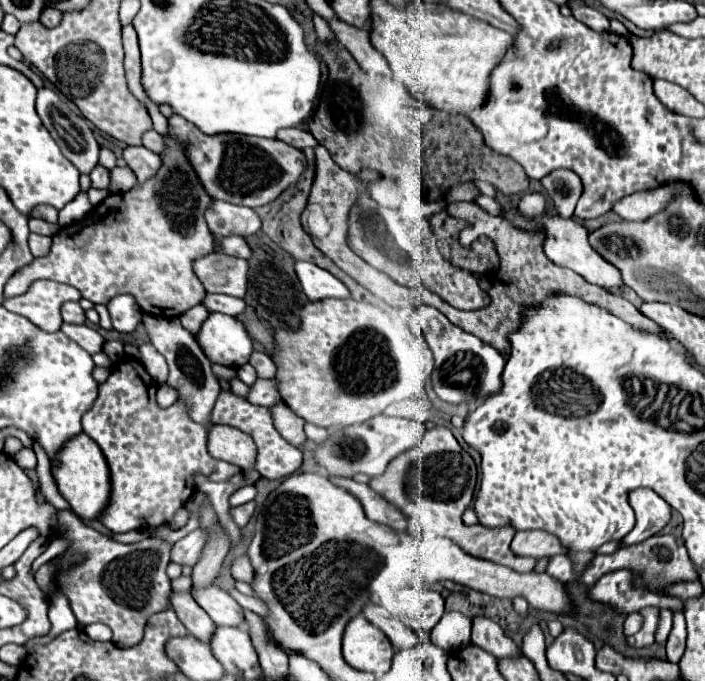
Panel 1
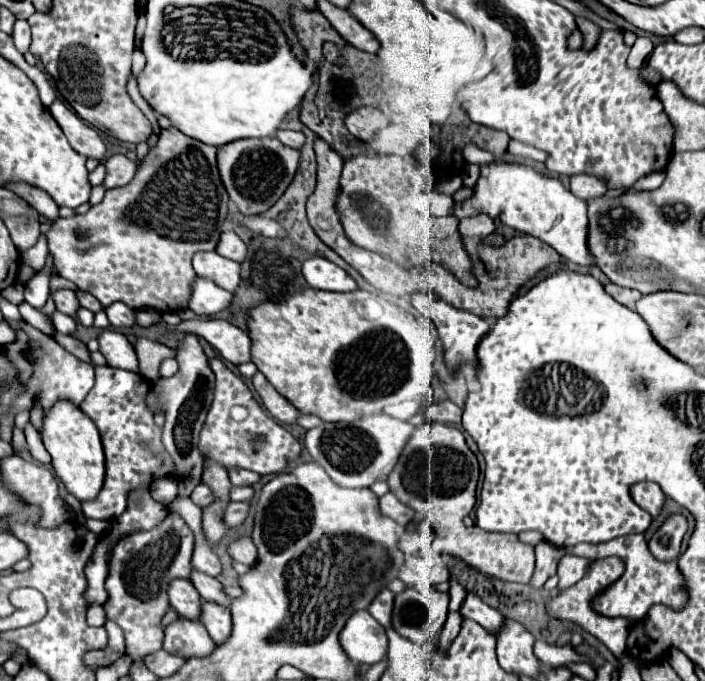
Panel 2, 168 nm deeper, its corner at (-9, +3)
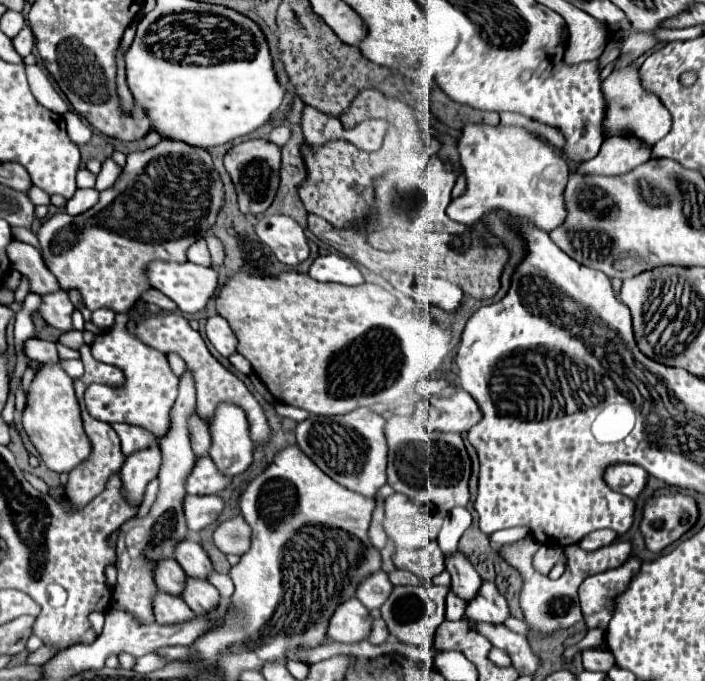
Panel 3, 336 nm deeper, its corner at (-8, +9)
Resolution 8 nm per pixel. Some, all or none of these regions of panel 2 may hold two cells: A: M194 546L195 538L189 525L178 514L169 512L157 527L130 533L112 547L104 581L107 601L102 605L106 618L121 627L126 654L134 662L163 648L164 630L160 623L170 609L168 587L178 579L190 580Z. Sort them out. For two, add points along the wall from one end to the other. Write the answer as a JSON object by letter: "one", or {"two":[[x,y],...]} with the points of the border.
{"A":"one"}

